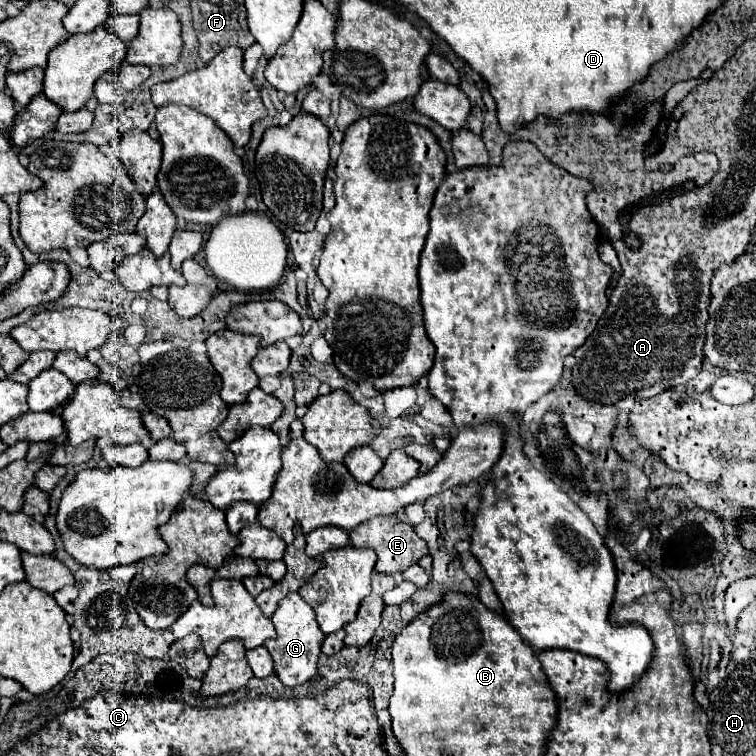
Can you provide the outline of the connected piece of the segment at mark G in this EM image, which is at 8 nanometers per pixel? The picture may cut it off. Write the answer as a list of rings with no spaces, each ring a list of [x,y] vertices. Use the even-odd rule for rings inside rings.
[[[291,593],[285,599],[281,599],[271,621],[277,629],[277,637],[269,639],[265,643],[265,647],[269,649],[269,653],[275,661],[277,677],[287,687],[305,683],[307,679],[311,679],[317,673],[317,659],[321,653],[321,641],[325,637],[317,625],[315,611],[311,611],[311,607],[307,607],[307,603],[303,601],[303,597],[299,593]]]

